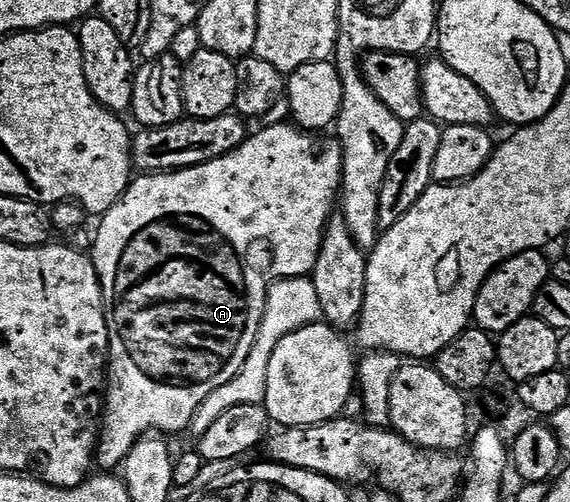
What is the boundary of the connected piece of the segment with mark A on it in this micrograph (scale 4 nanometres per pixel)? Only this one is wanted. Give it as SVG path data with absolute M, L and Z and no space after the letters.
M290 122L262 128L255 136L254 133L247 135L246 140L238 148L216 157L215 160L192 165L190 168L180 168L178 171L155 171L153 174L142 174L131 179L126 193L108 211L101 213L99 220L102 221L98 224L98 233L92 236L92 259L102 287L102 305L106 311L110 355L104 411L96 449L96 464L97 467L102 467L99 469L117 469L142 436L150 433L185 433L200 402L204 402L204 398L208 398L212 390L224 386L224 382L232 382L240 366L244 366L244 358L248 358L248 350L252 350L252 342L256 342L256 334L264 318L266 292L270 285L276 280L287 280L297 276L309 277L313 273L322 245L322 236L335 211L342 186L342 148L338 145L337 139L321 140L322 138L318 134L303 132Z

